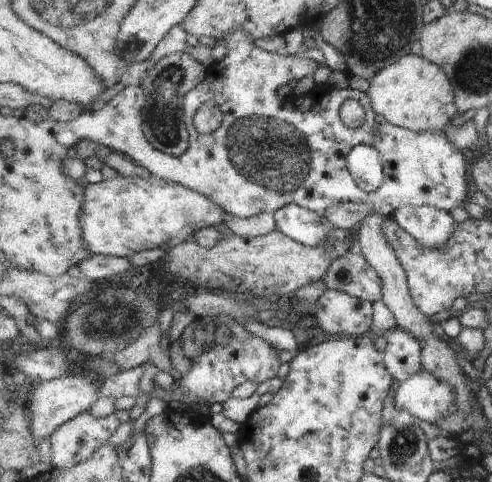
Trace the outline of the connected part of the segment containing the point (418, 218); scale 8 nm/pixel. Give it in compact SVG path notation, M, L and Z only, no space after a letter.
M430 205L399 208L394 212L394 220L427 249L444 248L459 226L449 212Z

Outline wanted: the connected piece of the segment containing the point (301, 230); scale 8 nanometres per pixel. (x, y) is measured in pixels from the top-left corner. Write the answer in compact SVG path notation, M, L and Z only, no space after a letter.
M291 204L273 213L273 217L278 231L304 246L317 247L327 240L322 214Z

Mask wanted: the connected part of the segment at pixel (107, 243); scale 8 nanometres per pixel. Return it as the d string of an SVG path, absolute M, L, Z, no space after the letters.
M117 175L112 179L102 180L100 183L86 183L86 203L83 204L82 212L82 228L83 228L83 240L87 242L87 246L91 250L93 255L105 255L112 257L126 257L131 259L137 253L147 251L150 249L165 249L171 250L182 243L190 240L194 240L194 235L206 227L215 227L217 224L224 223L226 219L233 217L228 213L225 213L217 204L214 204L209 197L205 197L202 193L190 190L183 187L181 184L176 184L171 181L163 181L162 179L154 178L145 180L140 177L125 177Z

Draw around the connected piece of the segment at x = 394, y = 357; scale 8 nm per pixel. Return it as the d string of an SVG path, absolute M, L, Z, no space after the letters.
M395 326L391 331L383 333L387 345L385 361L390 374L398 383L407 381L411 375L422 372L421 342L406 329Z

